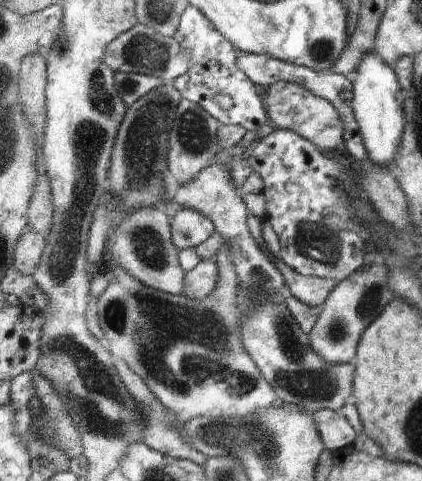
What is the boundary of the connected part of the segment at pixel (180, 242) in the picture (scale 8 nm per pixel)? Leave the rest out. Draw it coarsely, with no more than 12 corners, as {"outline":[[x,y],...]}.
{"outline":[[177,208],[172,220],[178,249],[196,247],[215,223],[193,209]]}

